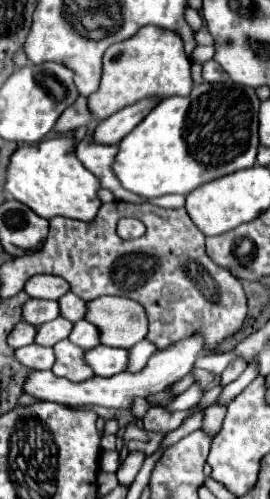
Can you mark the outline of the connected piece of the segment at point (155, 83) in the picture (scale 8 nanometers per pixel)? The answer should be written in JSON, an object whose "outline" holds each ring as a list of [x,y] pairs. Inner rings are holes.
{"outline":[[[146,25],[134,37],[114,43],[106,49],[102,59],[100,87],[92,95],[88,95],[88,109],[100,119],[108,119],[122,107],[150,95],[188,95],[192,85],[194,83],[190,77],[190,61],[184,53],[184,43],[180,35],[156,25]]]}

